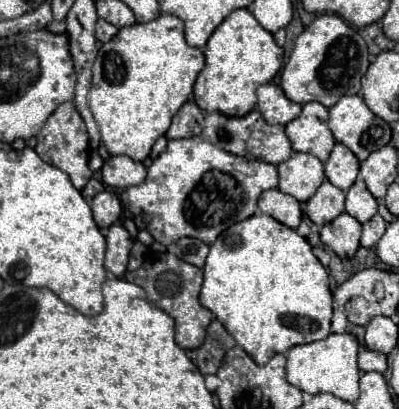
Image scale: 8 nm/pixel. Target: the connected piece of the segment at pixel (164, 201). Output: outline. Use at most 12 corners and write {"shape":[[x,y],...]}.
{"shape":[[171,139],[127,189],[137,229],[211,245],[257,213],[275,165]]}

